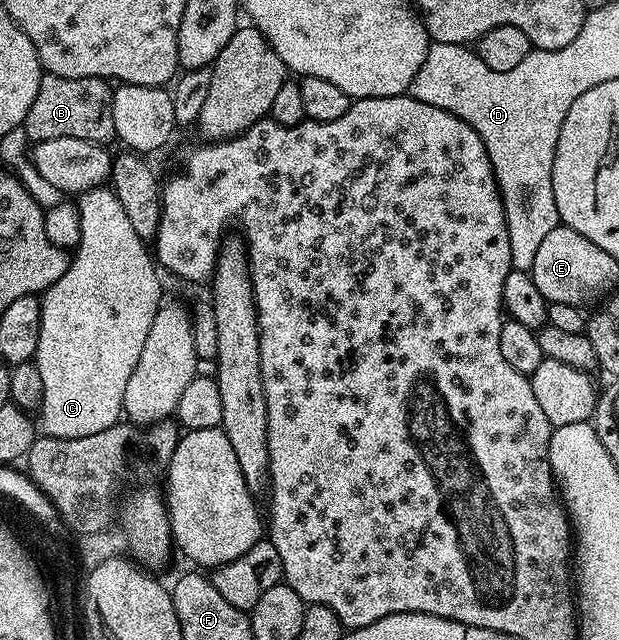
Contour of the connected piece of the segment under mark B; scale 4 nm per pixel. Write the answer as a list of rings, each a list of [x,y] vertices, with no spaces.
[[[43,75],[40,90],[26,115],[24,133],[30,142],[48,138],[84,138],[93,144],[105,145],[113,141],[111,85],[103,77],[64,78],[63,76]]]

